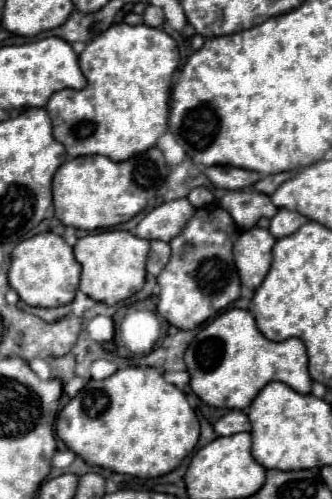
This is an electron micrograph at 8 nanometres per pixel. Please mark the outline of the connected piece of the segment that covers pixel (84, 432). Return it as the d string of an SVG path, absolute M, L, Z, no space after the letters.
M126 367L118 369L114 375L102 381L90 379L86 387L60 411L56 421L56 435L88 465L98 465L114 473L132 477L160 477L174 471L182 463L182 459L196 447L200 425L184 393L166 383L158 369Z

